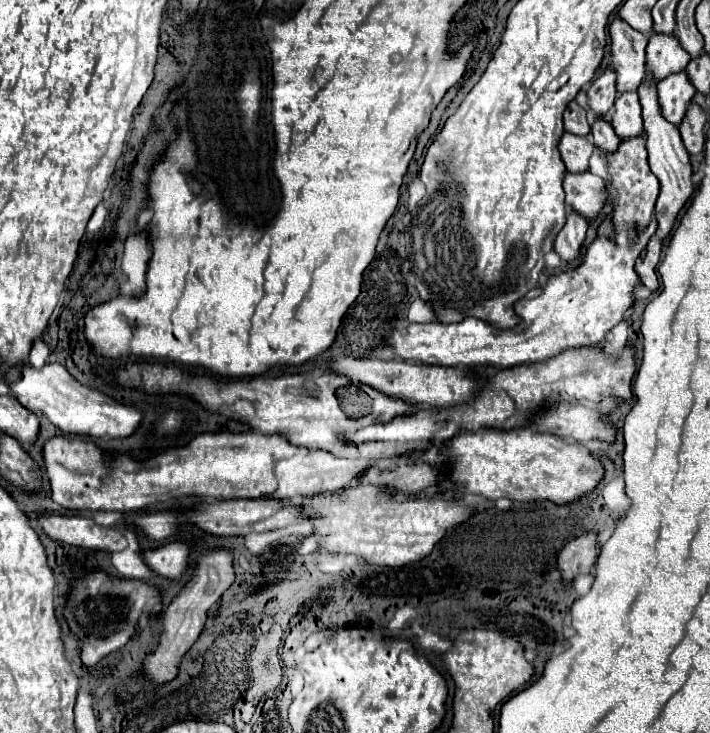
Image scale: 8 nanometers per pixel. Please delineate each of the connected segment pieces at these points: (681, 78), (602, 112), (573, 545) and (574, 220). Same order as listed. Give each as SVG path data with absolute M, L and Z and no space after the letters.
M684 71L674 73L666 77L662 83L658 83L658 103L664 119L668 119L672 125L680 127L686 107L690 105L694 97L694 87L690 85L688 77Z
M606 69L604 75L600 75L590 87L588 87L588 107L592 109L594 117L608 119L610 111L614 107L616 89L614 89L614 71Z
M586 533L562 547L558 553L558 569L562 573L562 583L568 585L576 579L580 573L590 573L598 557L596 549L596 533Z
M568 211L566 225L558 233L554 243L554 251L560 255L564 263L572 263L574 259L578 259L582 243L586 239L586 231L588 231L588 223L582 217L578 217L578 213Z

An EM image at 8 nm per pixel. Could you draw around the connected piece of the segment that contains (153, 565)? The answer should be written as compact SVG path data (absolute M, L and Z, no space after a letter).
M170 541L164 547L148 549L144 553L144 561L158 575L168 579L180 579L186 573L188 555L190 555L190 545L182 541Z

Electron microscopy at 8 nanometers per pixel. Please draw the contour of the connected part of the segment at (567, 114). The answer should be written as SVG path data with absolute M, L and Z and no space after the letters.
M572 101L564 111L564 129L572 135L588 135L590 133L588 115L576 101Z

